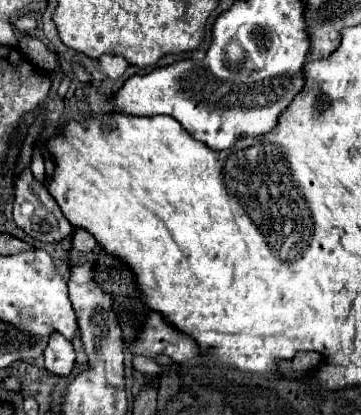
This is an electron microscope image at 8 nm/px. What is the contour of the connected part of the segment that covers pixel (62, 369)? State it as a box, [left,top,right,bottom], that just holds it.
[43,332,75,376]

